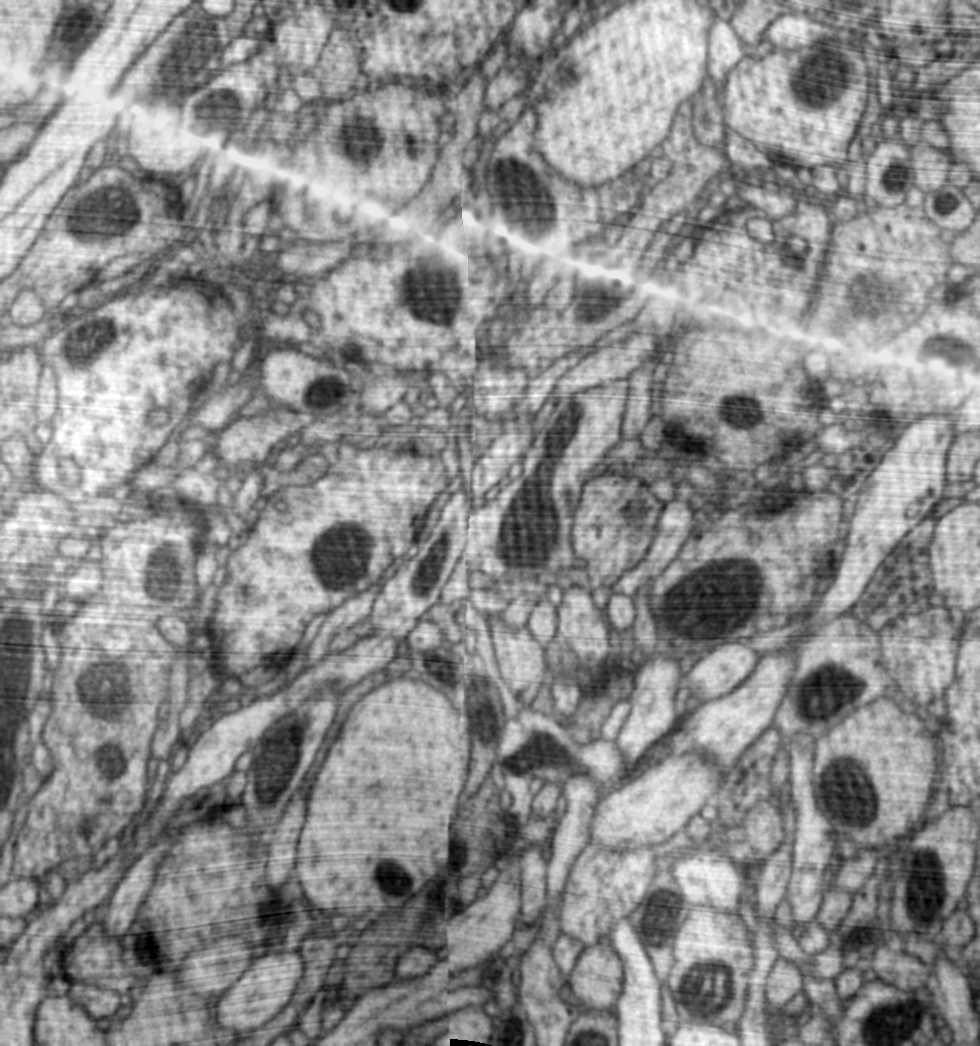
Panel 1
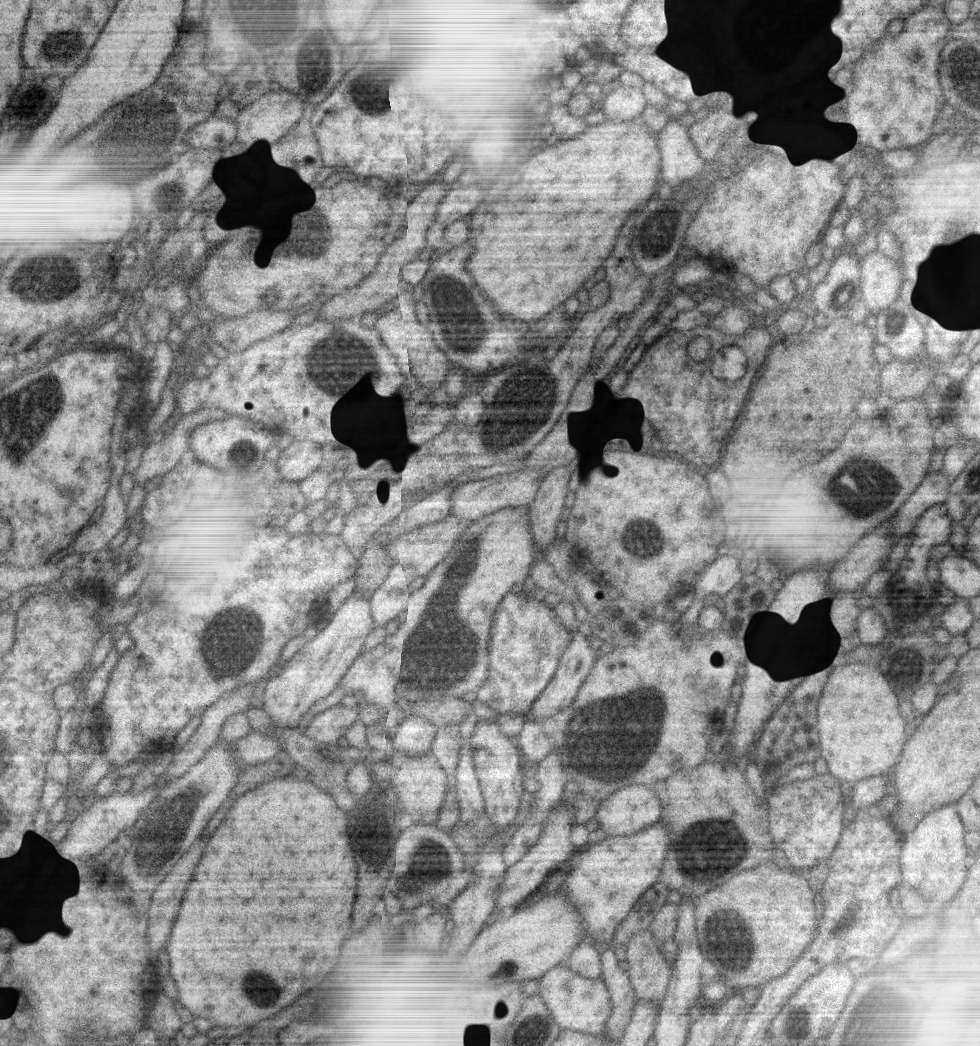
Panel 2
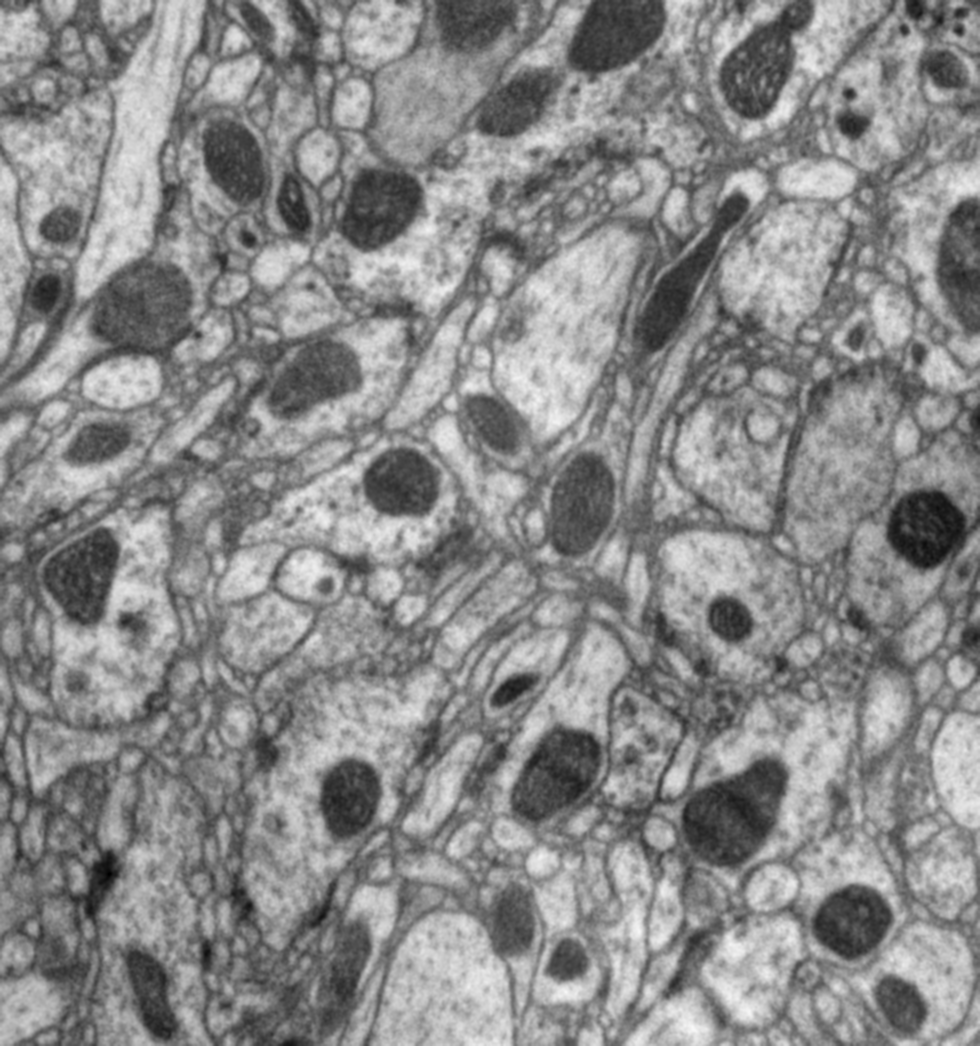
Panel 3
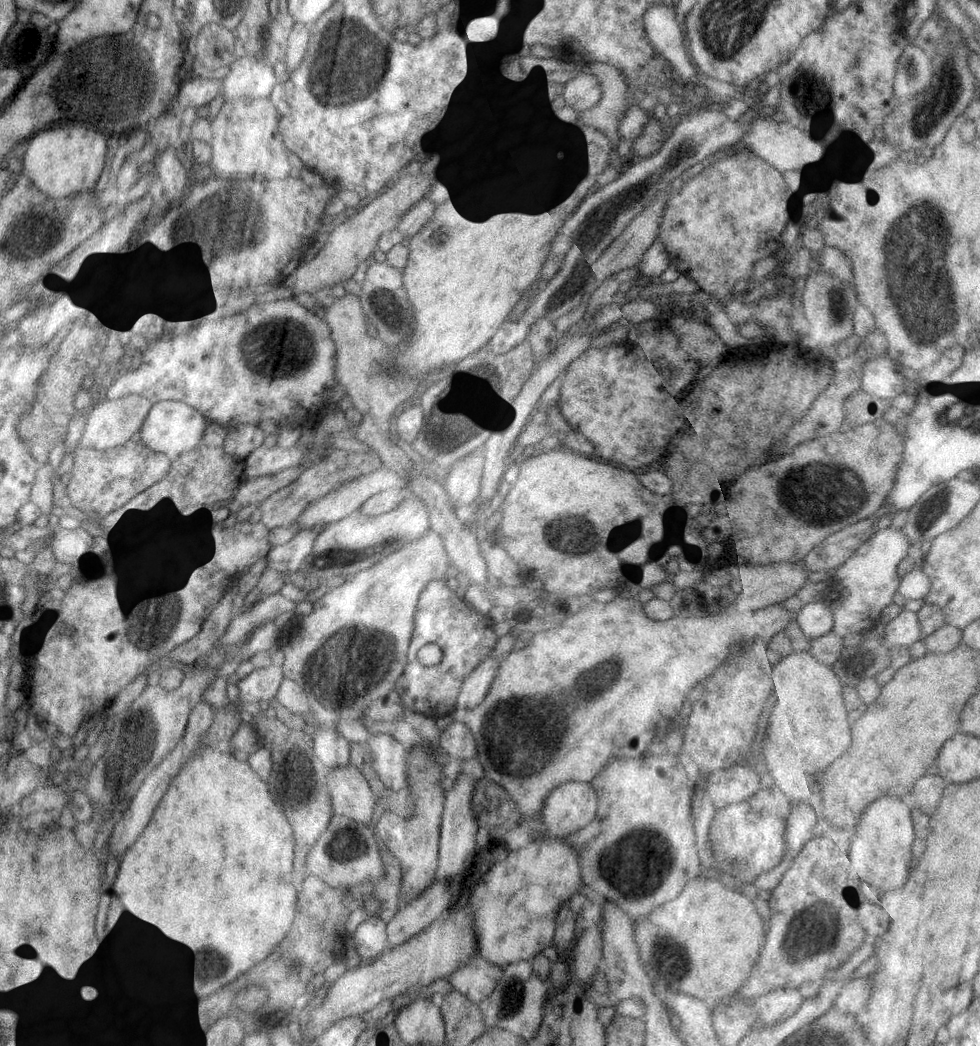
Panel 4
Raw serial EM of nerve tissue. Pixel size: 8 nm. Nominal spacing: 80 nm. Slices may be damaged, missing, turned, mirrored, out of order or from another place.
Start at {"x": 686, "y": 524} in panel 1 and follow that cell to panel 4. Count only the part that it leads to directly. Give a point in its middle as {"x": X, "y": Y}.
{"x": 476, "y": 687}

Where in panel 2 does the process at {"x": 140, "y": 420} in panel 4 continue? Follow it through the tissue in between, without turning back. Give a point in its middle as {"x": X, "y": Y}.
{"x": 160, "y": 458}

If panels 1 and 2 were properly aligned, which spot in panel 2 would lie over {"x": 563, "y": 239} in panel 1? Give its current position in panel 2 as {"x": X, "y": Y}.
{"x": 499, "y": 359}

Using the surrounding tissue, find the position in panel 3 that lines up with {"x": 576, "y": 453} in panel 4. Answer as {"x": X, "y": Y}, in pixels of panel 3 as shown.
{"x": 708, "y": 525}

